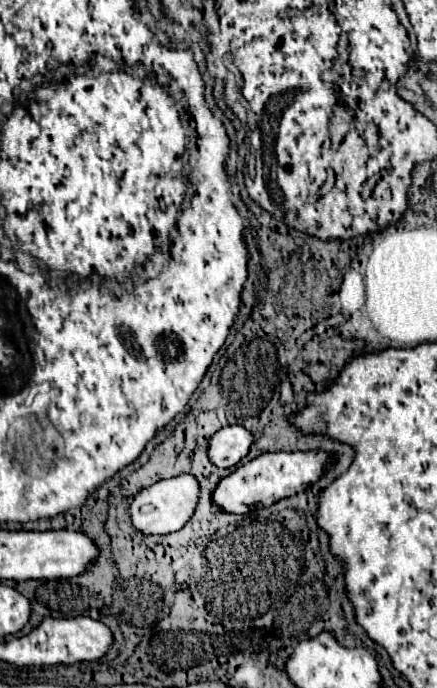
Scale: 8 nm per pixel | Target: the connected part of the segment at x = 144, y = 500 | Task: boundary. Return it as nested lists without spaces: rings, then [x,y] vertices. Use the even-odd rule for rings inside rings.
[[[179,475],[171,479],[163,479],[143,491],[139,491],[131,505],[133,525],[145,535],[167,535],[185,527],[185,523],[193,517],[197,501],[199,501],[199,481],[193,475]]]

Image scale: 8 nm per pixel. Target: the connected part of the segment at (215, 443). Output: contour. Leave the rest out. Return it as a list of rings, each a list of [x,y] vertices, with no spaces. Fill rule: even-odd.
[[[243,425],[223,427],[209,441],[209,459],[217,467],[233,467],[247,457],[253,441],[253,433]]]

